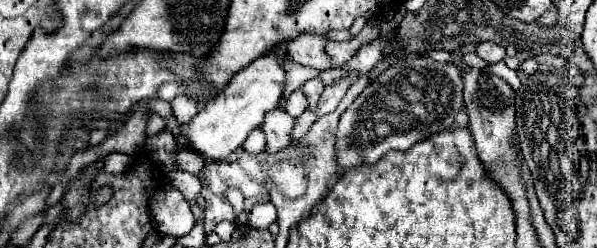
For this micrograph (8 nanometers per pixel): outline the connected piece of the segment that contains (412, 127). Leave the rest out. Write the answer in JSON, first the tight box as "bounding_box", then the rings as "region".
{"bounding_box":[337,58,463,170],"region":[[[413,58],[399,60],[397,66],[385,70],[379,78],[375,78],[349,106],[349,110],[341,116],[337,130],[337,162],[343,170],[361,164],[373,164],[389,150],[409,150],[415,142],[453,128],[455,116],[463,110],[463,80],[461,70],[453,62],[435,62],[431,58]]]}

